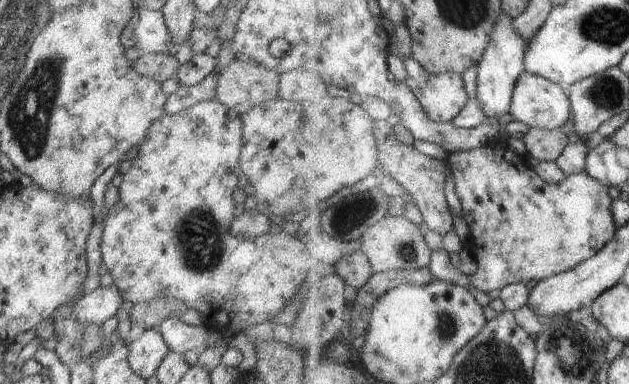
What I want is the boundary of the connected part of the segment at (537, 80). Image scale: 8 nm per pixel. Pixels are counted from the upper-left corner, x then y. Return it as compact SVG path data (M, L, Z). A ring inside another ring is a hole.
M523 73L514 94L514 105L511 112L517 121L542 129L561 129L572 120L572 104L568 89L545 76Z

